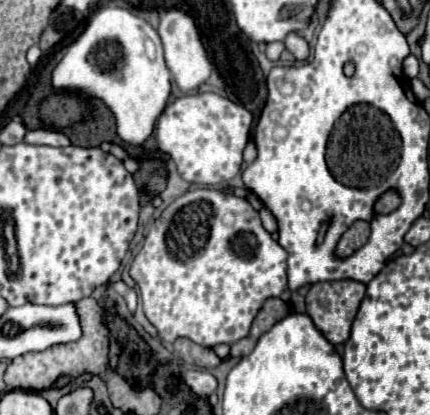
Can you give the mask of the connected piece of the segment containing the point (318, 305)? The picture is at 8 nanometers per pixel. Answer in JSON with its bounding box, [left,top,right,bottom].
[305,281,365,343]

